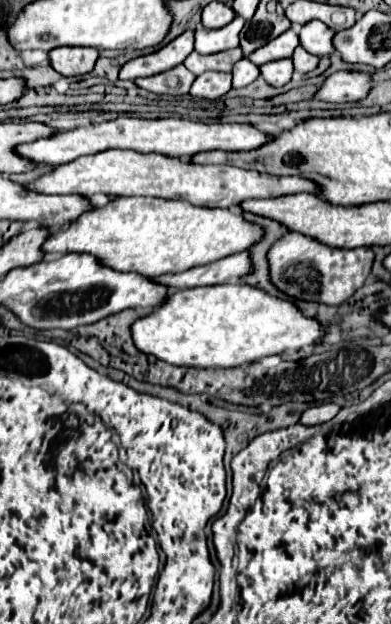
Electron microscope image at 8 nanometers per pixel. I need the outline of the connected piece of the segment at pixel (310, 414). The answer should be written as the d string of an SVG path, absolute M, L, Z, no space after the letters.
M325 403L325 405L317 405L317 407L311 407L311 409L307 409L303 415L301 415L301 419L299 419L299 423L301 425L319 425L319 423L327 423L327 421L331 421L337 413L339 413L339 405L335 405L335 403Z

